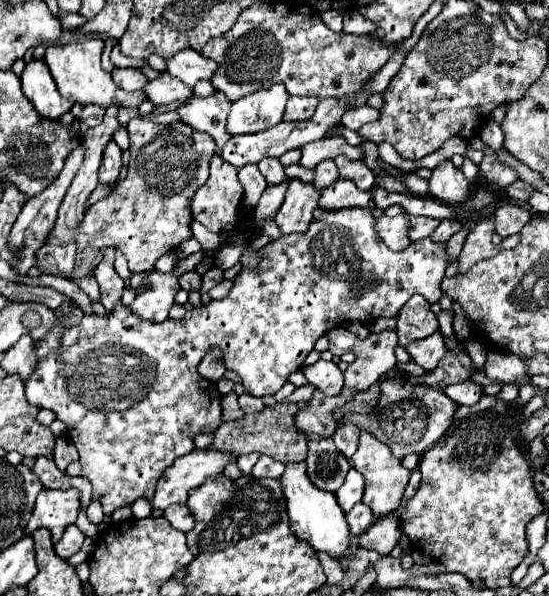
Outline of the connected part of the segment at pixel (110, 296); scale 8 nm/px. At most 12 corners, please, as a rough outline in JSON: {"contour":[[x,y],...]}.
{"contour":[[116,247],[102,249],[94,271],[100,303],[114,311],[124,281],[114,271]]}

